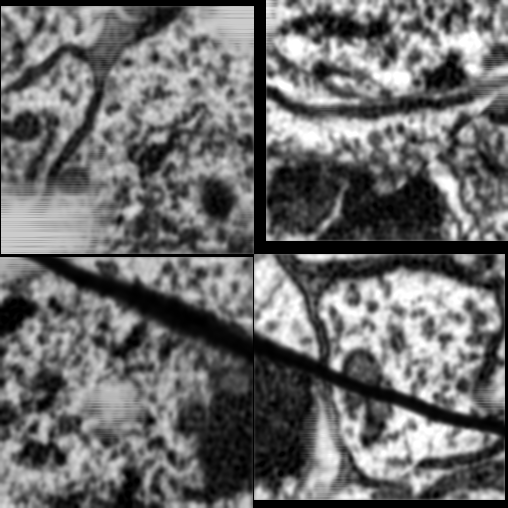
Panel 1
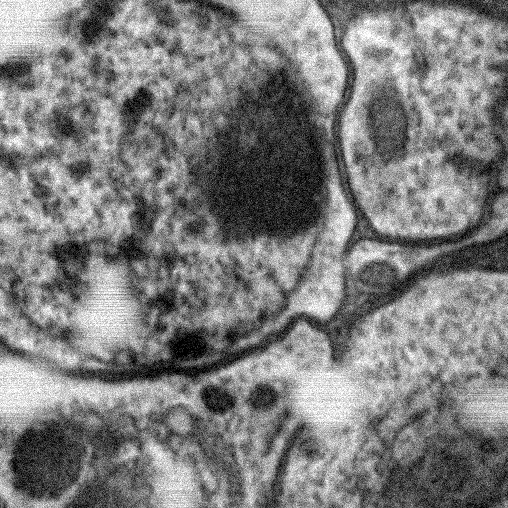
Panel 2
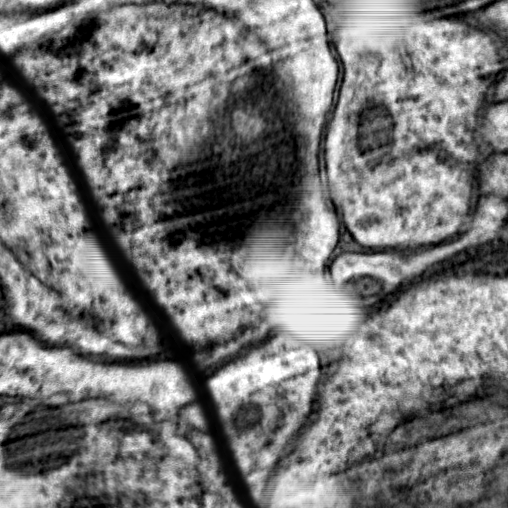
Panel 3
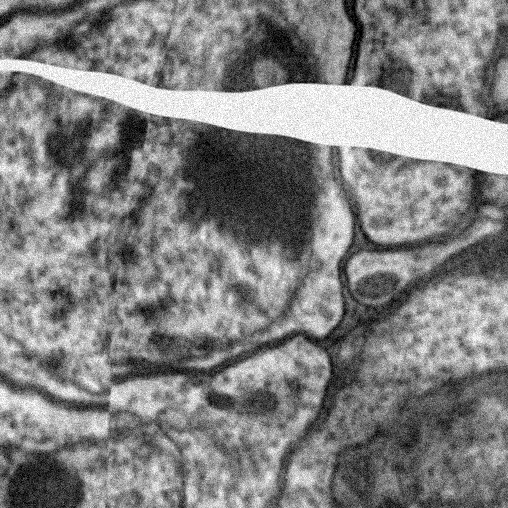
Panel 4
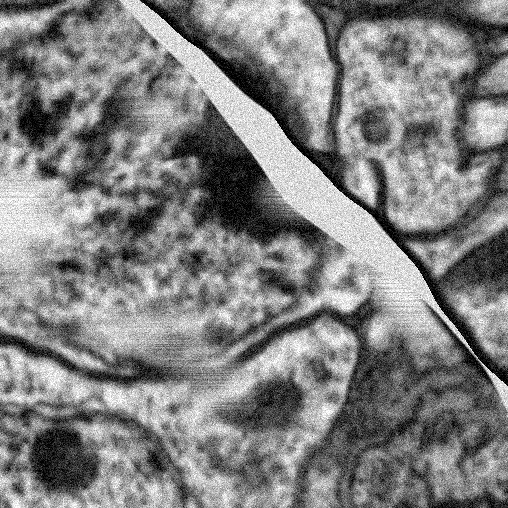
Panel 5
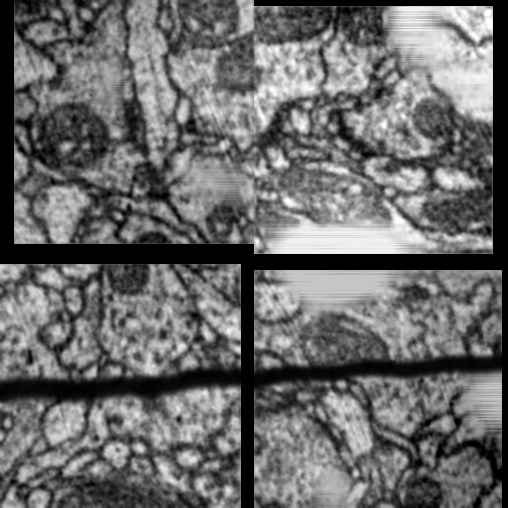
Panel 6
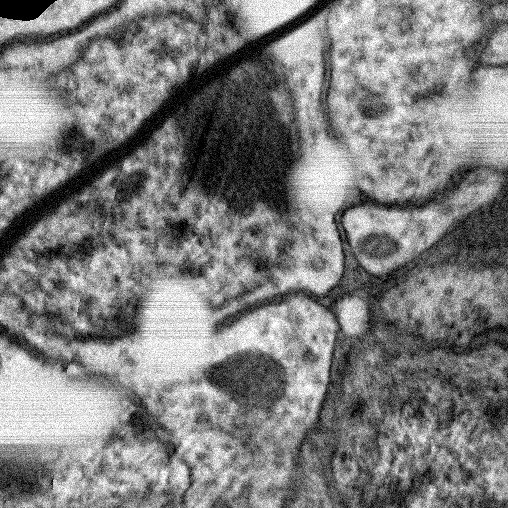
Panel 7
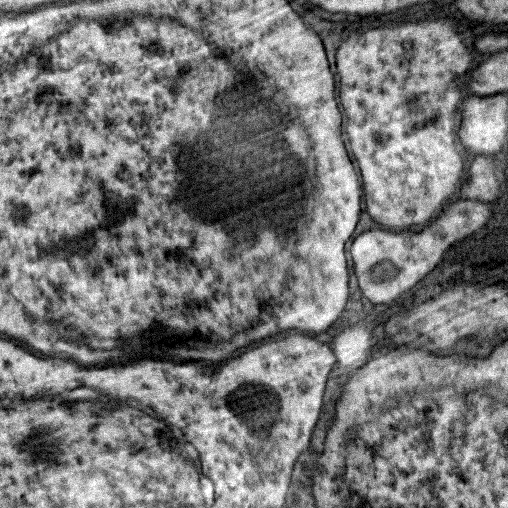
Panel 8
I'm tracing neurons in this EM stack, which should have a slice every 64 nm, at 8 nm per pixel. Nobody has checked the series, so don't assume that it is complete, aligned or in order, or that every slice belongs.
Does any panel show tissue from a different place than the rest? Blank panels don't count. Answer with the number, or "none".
6

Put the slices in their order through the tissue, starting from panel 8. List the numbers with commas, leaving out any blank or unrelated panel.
8, 7, 5, 4, 3, 2, 1

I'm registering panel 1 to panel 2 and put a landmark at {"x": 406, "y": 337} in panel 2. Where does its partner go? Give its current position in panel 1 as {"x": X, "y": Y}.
{"x": 171, "y": 67}

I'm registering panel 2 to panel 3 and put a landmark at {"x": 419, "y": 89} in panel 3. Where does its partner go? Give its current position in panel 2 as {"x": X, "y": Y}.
{"x": 431, "y": 83}

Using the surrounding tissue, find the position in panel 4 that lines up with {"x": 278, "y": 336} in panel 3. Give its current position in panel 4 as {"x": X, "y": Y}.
{"x": 293, "y": 340}

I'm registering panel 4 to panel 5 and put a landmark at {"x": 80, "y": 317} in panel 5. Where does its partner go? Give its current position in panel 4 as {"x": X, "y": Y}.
{"x": 66, "y": 349}

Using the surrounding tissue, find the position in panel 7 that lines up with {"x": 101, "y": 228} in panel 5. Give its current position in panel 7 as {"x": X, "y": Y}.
{"x": 85, "y": 218}

